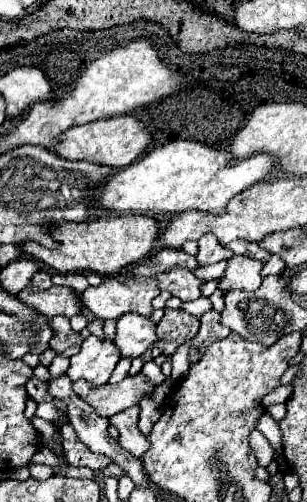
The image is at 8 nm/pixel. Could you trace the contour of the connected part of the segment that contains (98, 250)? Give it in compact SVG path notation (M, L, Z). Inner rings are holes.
M124 215L112 219L94 219L94 221L60 221L52 227L52 235L62 245L58 249L46 249L38 243L24 243L24 251L44 261L58 273L88 273L96 271L100 275L114 275L126 265L142 261L156 245L156 235L160 235L160 221L148 215Z

